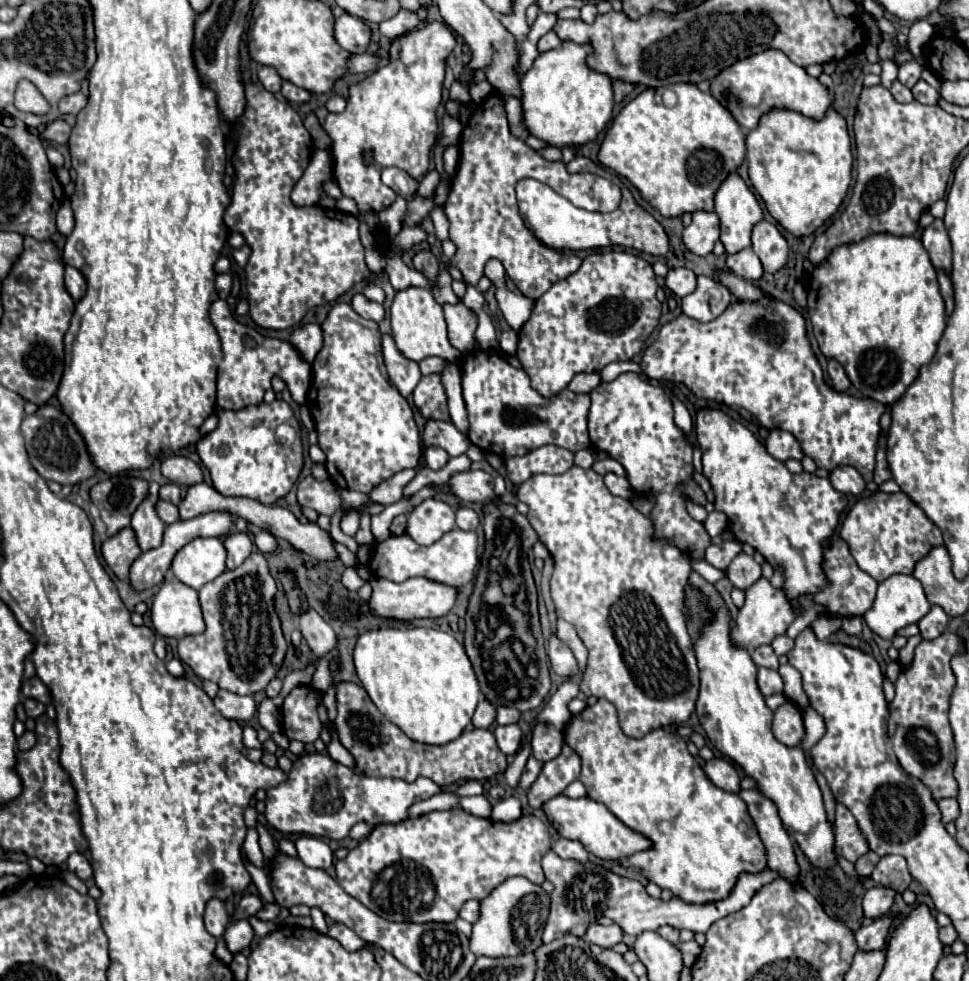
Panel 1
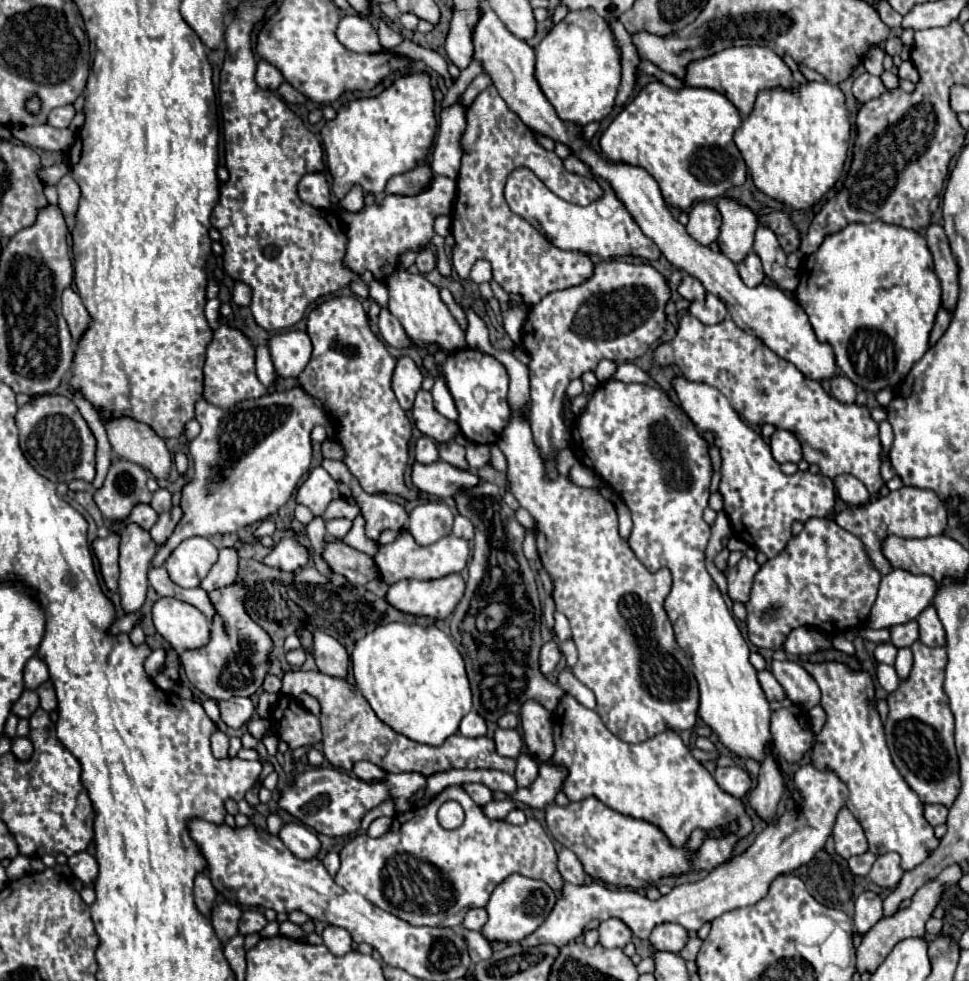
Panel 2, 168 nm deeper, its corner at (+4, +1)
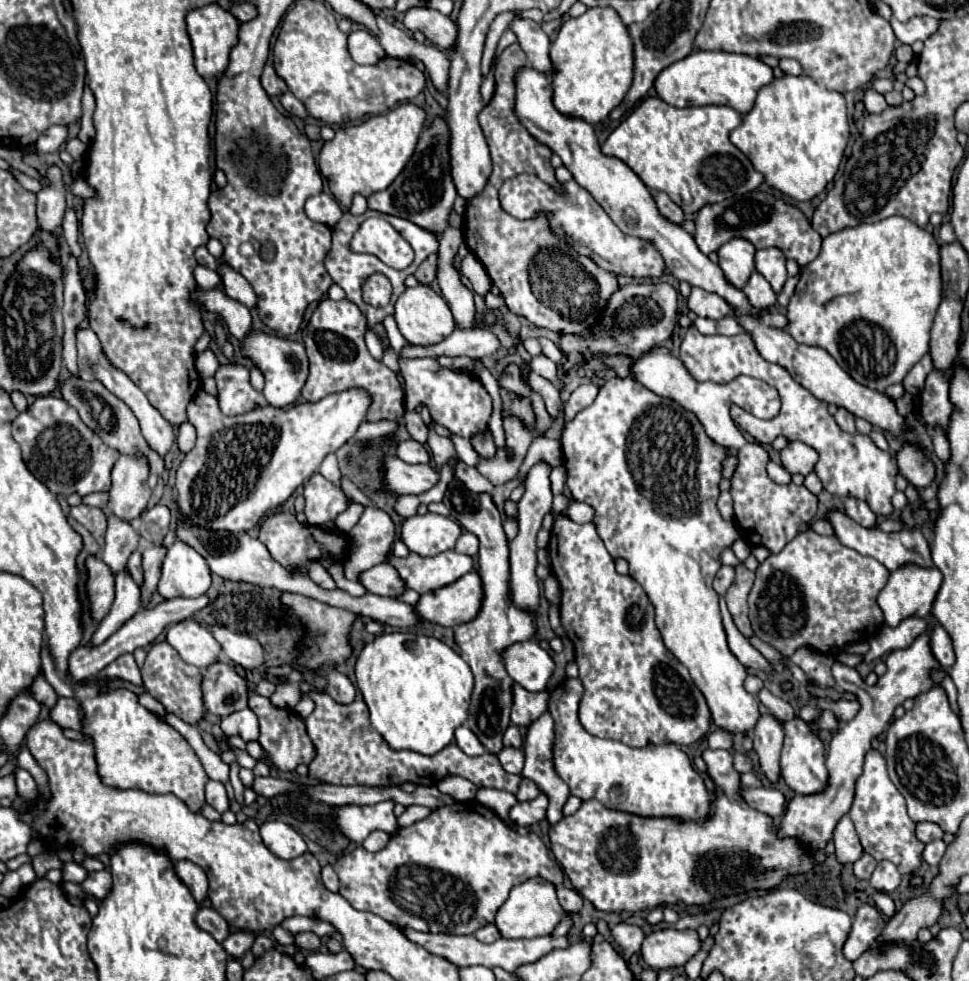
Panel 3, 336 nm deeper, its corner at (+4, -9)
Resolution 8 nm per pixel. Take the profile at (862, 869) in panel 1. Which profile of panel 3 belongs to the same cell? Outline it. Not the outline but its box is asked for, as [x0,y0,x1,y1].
[854,853,876,879]

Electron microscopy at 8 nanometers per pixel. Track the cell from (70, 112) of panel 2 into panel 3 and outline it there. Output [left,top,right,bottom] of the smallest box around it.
[34,125,68,153]

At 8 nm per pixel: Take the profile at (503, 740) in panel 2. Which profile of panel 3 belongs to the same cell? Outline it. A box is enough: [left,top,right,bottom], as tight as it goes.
[498,747,524,775]

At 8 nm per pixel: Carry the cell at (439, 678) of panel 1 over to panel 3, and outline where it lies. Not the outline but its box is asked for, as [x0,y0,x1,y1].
[356,631,474,755]

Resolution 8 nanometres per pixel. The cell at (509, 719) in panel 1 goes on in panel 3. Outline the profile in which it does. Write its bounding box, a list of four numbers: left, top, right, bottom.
[504,725,522,749]

